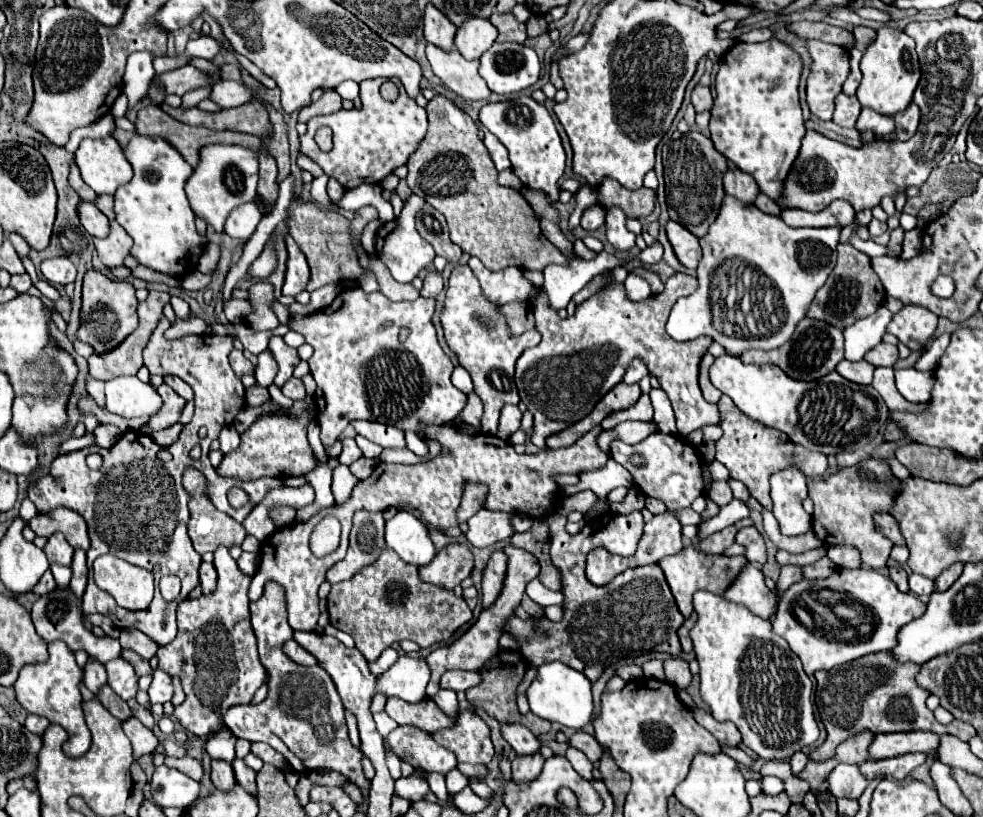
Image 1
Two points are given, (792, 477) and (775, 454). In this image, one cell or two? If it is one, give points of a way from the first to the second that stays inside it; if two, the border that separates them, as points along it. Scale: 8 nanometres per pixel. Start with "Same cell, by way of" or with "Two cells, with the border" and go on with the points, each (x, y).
Two cells, with the border (772, 511), (774, 509), (774, 502), (771, 497), (769, 480), (774, 473), (787, 469), (795, 462), (807, 478)

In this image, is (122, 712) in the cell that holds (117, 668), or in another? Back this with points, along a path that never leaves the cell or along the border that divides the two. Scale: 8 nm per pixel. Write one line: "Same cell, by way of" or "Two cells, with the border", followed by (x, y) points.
Two cells, with the border (107, 684), (113, 689), (113, 692), (117, 693), (117, 696), (120, 696), (124, 701), (128, 702)

